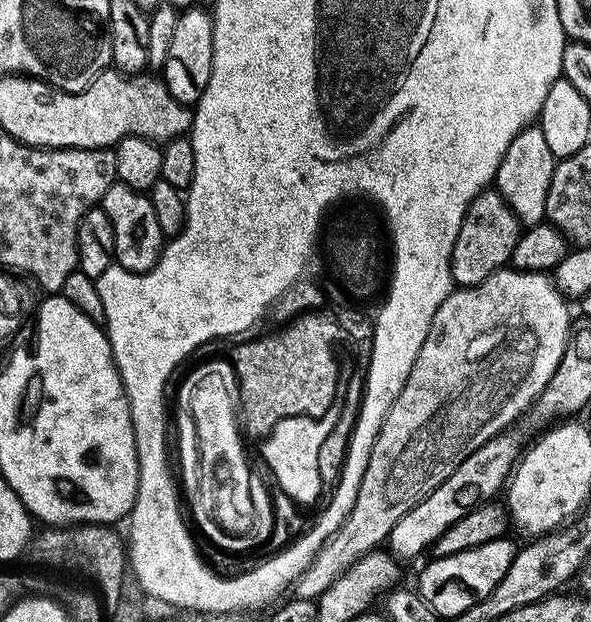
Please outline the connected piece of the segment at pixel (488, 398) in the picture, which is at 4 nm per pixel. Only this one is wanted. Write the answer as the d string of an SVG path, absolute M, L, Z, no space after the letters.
M503 269L492 273L487 279L475 284L474 287L458 287L447 294L446 300L436 309L436 313L432 317L432 325L428 329L428 335L424 337L424 345L420 345L420 353L416 353L416 361L404 381L404 389L400 389L396 401L392 401L392 405L380 425L380 433L372 445L368 465L364 469L364 477L360 481L360 493L356 493L356 505L352 505L352 511L348 513L345 521L332 533L332 537L328 537L328 541L324 541L324 545L316 553L314 560L294 580L292 591L295 596L317 600L318 596L330 588L332 581L336 577L340 577L340 573L347 571L361 555L366 555L367 552L375 550L379 545L385 544L390 538L390 530L394 528L396 521L400 521L400 517L404 517L404 513L411 511L417 503L424 501L424 497L428 497L428 493L432 493L432 489L439 487L473 451L483 447L492 437L501 434L506 428L509 428L506 426L513 419L518 418L525 410L527 412L533 406L534 400L538 399L540 393L548 385L548 381L552 381L552 373L556 373L556 369L560 365L560 357L564 357L566 342L570 340L572 318L570 319L570 307L566 303L569 303L567 296L559 291L558 284L549 274L541 271Z

